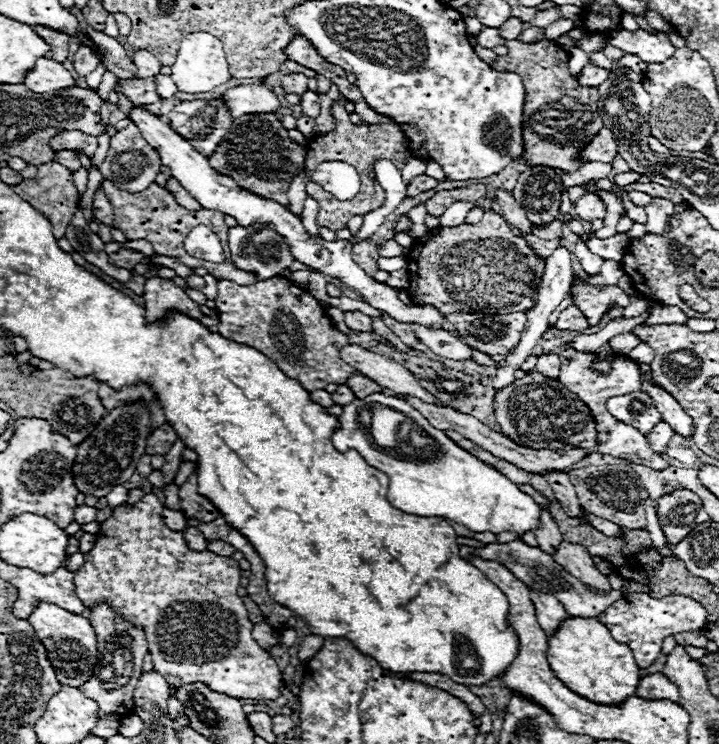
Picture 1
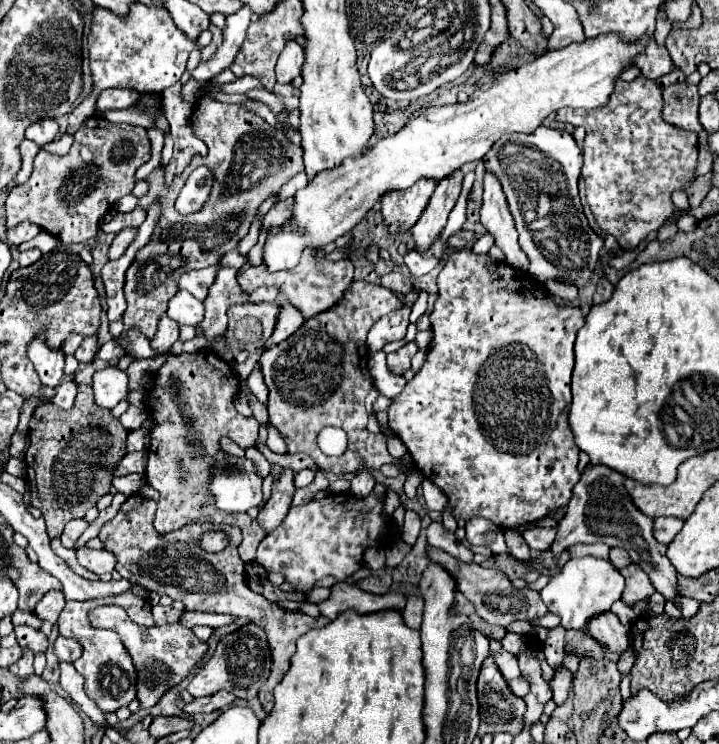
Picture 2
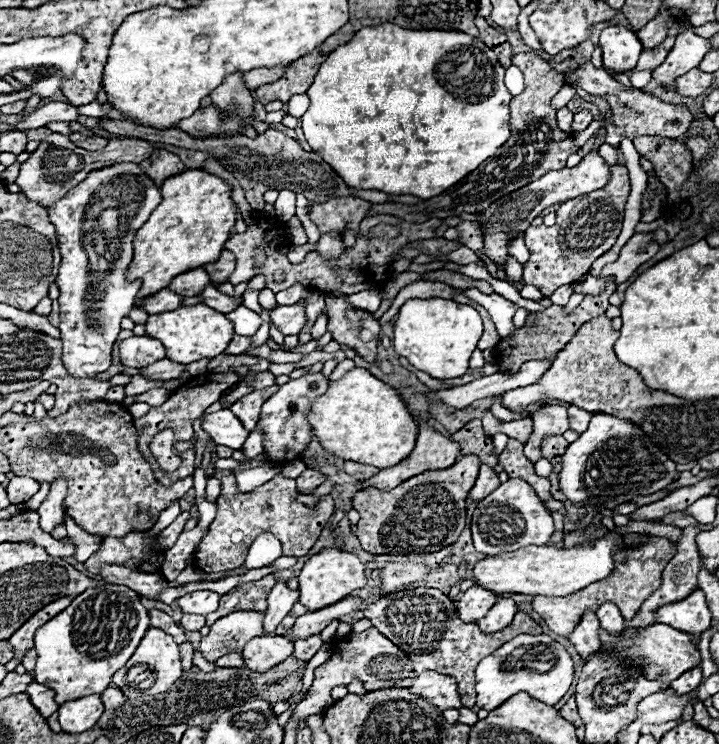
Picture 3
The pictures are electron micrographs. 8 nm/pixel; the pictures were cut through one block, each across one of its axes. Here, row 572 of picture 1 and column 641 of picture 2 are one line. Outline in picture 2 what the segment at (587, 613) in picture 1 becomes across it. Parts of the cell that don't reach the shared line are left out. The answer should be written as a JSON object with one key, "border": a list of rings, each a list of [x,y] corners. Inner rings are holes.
{"border":[[[588,466],[580,478],[580,482],[574,486],[574,496],[568,504],[566,516],[558,522],[558,534],[551,546],[551,553],[558,557],[572,544],[596,544],[604,542],[608,546],[622,546],[630,554],[630,560],[638,564],[650,578],[656,592],[664,596],[666,602],[676,602],[678,594],[678,578],[676,570],[670,564],[666,556],[666,546],[656,542],[652,538],[652,518],[640,514],[636,506],[632,506],[632,500],[628,494],[624,494],[624,482],[626,478],[622,474],[616,474],[614,470],[608,470],[606,466]]]}

